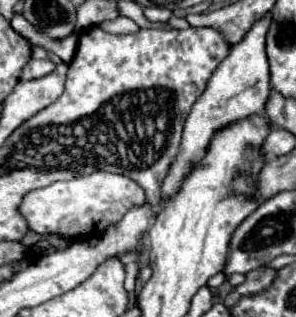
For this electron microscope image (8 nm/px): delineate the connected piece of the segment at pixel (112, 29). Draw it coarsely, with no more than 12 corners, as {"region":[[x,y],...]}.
{"region":[[128,17],[104,21],[102,27],[112,34],[138,31],[138,25]]}

